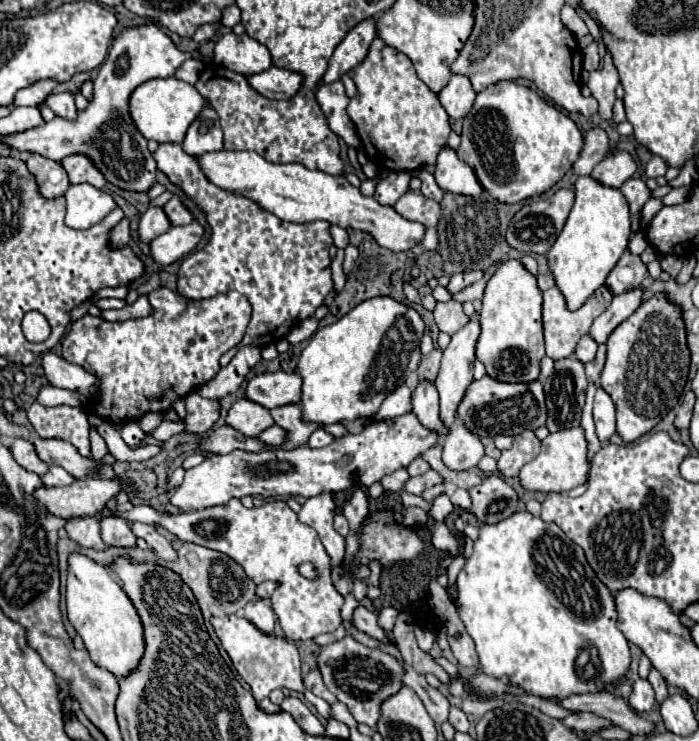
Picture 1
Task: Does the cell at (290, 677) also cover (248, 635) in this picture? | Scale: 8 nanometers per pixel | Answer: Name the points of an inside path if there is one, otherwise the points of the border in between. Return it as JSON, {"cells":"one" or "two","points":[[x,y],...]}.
{"cells":"one","points":[[281,668]]}

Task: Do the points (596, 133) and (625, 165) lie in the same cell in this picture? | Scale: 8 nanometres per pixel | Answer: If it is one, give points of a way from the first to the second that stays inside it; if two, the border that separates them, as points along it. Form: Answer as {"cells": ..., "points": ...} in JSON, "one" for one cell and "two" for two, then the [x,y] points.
{"cells":"two","points":[[590,176],[591,170],[594,169],[594,167],[598,163],[600,163],[600,161],[603,161],[606,157],[609,157],[612,152]]}

